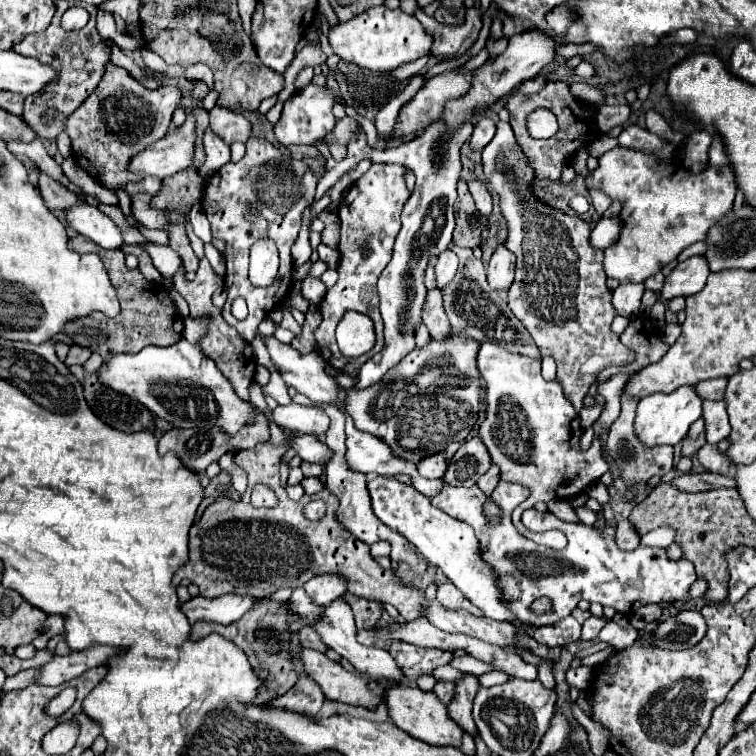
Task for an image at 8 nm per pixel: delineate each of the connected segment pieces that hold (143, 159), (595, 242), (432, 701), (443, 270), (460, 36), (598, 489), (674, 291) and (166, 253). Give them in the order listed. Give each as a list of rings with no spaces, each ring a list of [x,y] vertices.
[[[186,107],[186,121],[180,127],[172,127],[168,135],[152,143],[146,151],[132,159],[130,169],[142,171],[144,175],[158,175],[162,179],[184,171],[192,165],[196,149],[196,117]]]
[[[602,217],[598,225],[592,229],[592,235],[590,235],[592,247],[598,247],[598,249],[610,247],[618,239],[620,229],[622,229],[620,217]]]
[[[394,685],[386,691],[386,705],[388,705],[388,715],[396,727],[412,735],[414,739],[420,739],[430,745],[452,745],[460,747],[462,745],[462,729],[448,717],[446,705],[438,701],[434,693],[424,693],[416,685]]]
[[[446,249],[438,255],[438,263],[434,265],[434,271],[436,271],[436,287],[438,289],[444,289],[456,275],[456,269],[458,269],[458,257]]]
[[[416,9],[414,15],[420,19],[420,23],[426,27],[426,31],[430,31],[434,35],[434,55],[438,59],[438,63],[450,59],[446,55],[464,55],[476,41],[478,33],[480,33],[480,17],[478,17],[478,9],[468,9],[466,11],[466,19],[462,25],[442,25],[438,23],[434,17],[426,15],[424,9]]]
[[[596,483],[594,487],[590,487],[588,495],[594,497],[600,505],[606,505],[606,503],[608,503],[608,489],[606,489],[602,483]]]
[[[702,255],[690,257],[678,263],[664,279],[664,287],[660,289],[660,297],[670,301],[674,297],[692,297],[702,291],[710,271],[706,271],[706,263],[702,263]]]
[[[144,243],[142,247],[150,253],[150,257],[152,257],[152,261],[154,261],[154,267],[156,267],[164,277],[174,275],[174,273],[182,267],[180,255],[176,255],[170,247],[162,247],[162,245],[154,245],[154,243]]]

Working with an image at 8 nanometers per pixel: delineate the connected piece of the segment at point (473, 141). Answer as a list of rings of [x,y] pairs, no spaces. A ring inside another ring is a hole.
[[[480,117],[474,125],[474,133],[470,137],[470,147],[474,151],[482,151],[494,137],[496,133],[496,125],[492,119],[486,119],[486,117]]]

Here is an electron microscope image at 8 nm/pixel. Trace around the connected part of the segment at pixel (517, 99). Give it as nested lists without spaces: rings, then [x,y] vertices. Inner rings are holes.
[[[548,81],[546,87],[534,95],[524,95],[520,91],[514,91],[506,103],[506,109],[510,111],[512,119],[510,119],[510,125],[514,129],[514,135],[518,139],[518,145],[522,149],[522,153],[528,157],[530,161],[530,167],[534,169],[534,179],[548,179],[548,181],[554,181],[554,183],[560,183],[562,179],[562,169],[564,165],[570,165],[568,161],[572,159],[572,155],[576,151],[580,151],[582,147],[586,147],[588,143],[596,141],[602,131],[598,129],[596,125],[596,109],[592,107],[586,107],[586,103],[578,101],[572,93],[570,93],[570,87],[562,81]],[[538,107],[544,107],[548,111],[552,111],[558,119],[558,133],[556,137],[550,137],[550,139],[532,139],[530,133],[528,133],[528,127],[526,127],[526,117],[536,111]]]

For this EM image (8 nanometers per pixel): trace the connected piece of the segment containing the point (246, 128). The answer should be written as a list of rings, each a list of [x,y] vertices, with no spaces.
[[[218,105],[210,111],[210,127],[228,145],[232,145],[236,141],[244,143],[252,135],[252,125],[244,115],[234,113],[234,111],[226,109],[226,107],[218,107]]]

